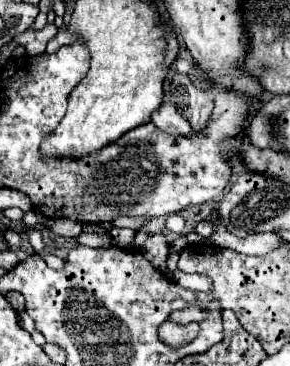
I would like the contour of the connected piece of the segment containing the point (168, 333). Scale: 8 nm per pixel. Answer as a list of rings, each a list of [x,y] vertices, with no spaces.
[[[165,321],[159,327],[159,339],[167,345],[181,347],[189,341],[193,341],[199,332],[199,323],[191,322],[189,325],[175,325],[171,321]]]

